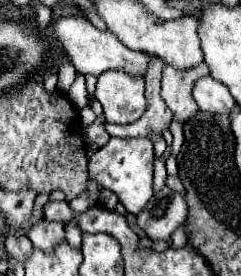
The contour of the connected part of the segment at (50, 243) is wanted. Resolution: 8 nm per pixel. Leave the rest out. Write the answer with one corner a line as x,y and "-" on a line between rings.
42,220
28,232
28,238
32,240
34,248
40,248
44,252
54,252
54,248
64,242
64,226
60,222

